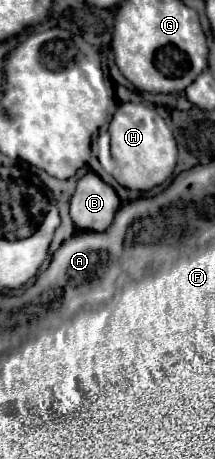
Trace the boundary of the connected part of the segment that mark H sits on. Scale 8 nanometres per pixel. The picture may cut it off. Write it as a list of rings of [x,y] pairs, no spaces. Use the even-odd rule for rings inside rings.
[[[120,104],[112,122],[110,122],[110,136],[112,136],[112,158],[118,166],[118,182],[130,190],[152,190],[154,186],[168,180],[176,166],[176,140],[172,130],[164,122],[164,118],[150,106],[144,104]]]

